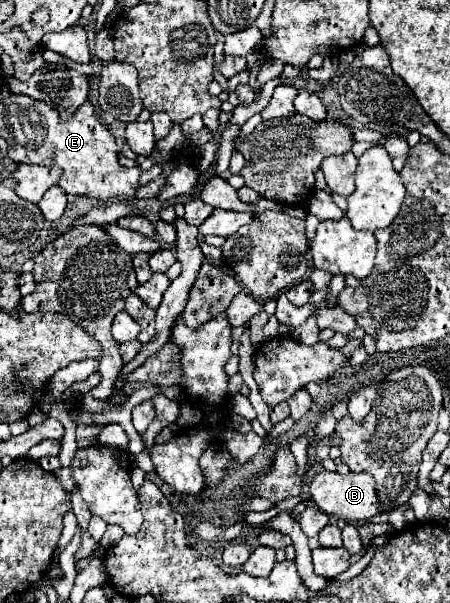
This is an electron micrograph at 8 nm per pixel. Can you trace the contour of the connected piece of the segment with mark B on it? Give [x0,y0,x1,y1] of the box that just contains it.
[309,471,381,523]

